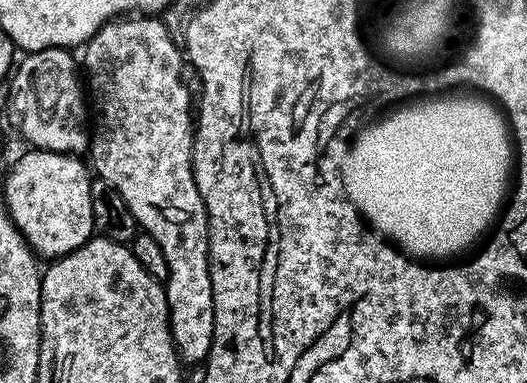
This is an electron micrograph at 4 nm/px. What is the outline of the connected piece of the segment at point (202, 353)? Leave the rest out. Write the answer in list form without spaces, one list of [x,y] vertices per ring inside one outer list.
[[[152,16],[120,19],[124,18],[113,18],[101,24],[82,48],[82,64],[88,67],[86,80],[90,85],[90,96],[96,99],[96,124],[93,123],[90,132],[90,164],[99,179],[118,190],[118,194],[128,203],[130,214],[134,214],[137,225],[150,233],[158,246],[162,246],[168,267],[163,290],[168,300],[168,325],[176,355],[185,365],[200,366],[207,361],[214,338],[214,294],[208,269],[208,211],[192,177],[194,116],[188,113],[192,100],[180,77],[180,71],[186,68],[186,64],[181,49],[180,52],[176,49],[162,21]]]

